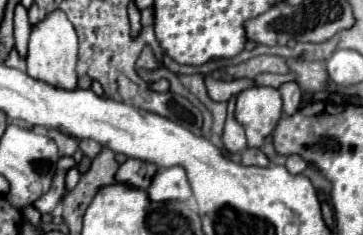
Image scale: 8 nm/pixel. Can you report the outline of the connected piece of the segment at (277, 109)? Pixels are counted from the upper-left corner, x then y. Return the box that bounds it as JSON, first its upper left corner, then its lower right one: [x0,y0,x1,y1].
[236,87,282,147]

